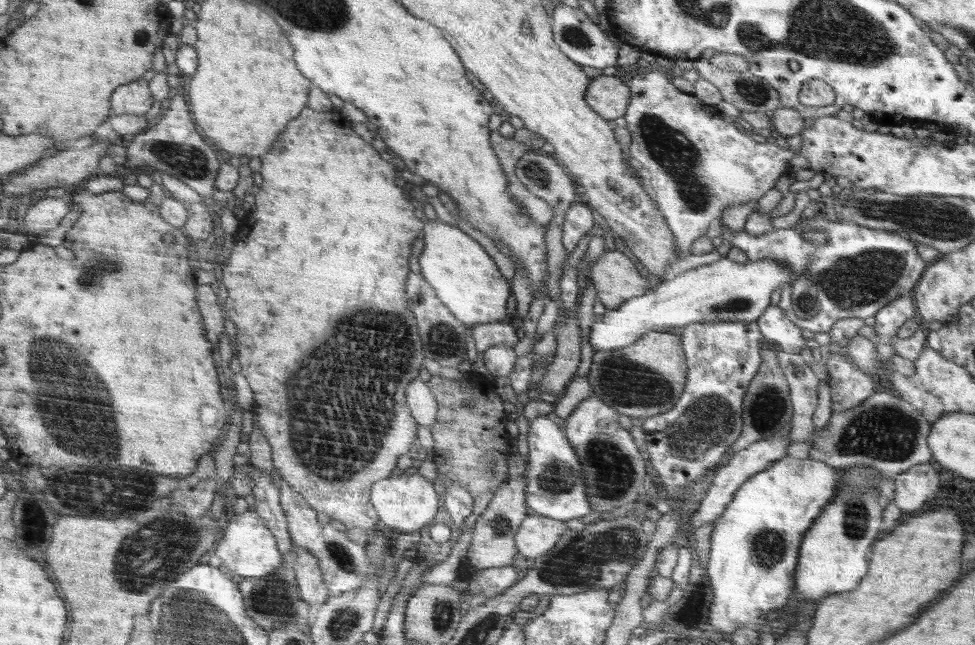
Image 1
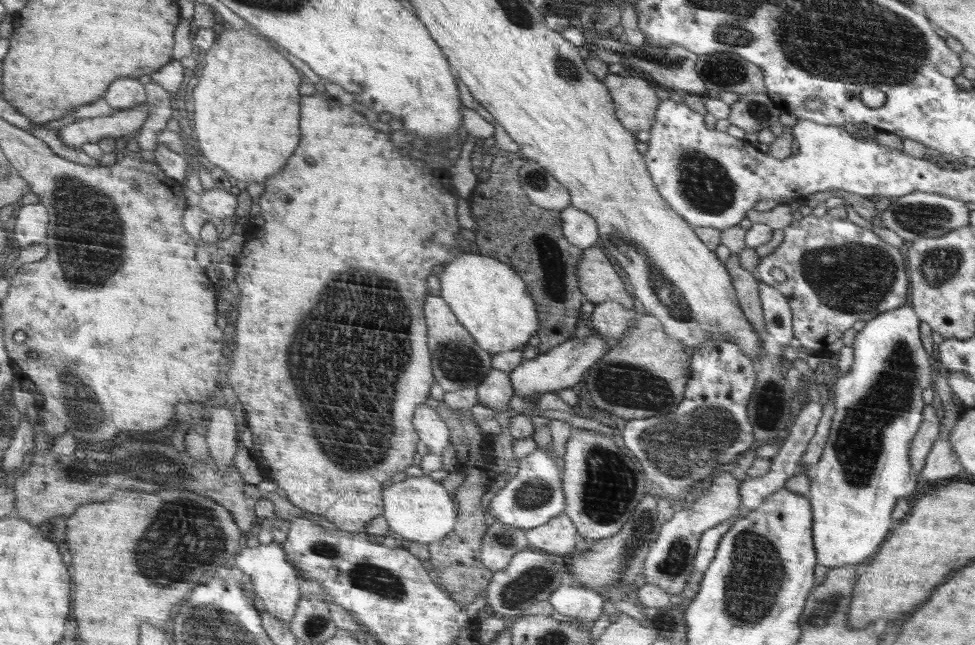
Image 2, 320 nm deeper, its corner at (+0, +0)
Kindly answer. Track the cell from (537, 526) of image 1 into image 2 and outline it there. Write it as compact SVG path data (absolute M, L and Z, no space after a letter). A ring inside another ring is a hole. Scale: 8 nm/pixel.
M565 514L552 518L546 525L525 529L525 537L532 547L552 554L568 554L578 541L575 524Z

